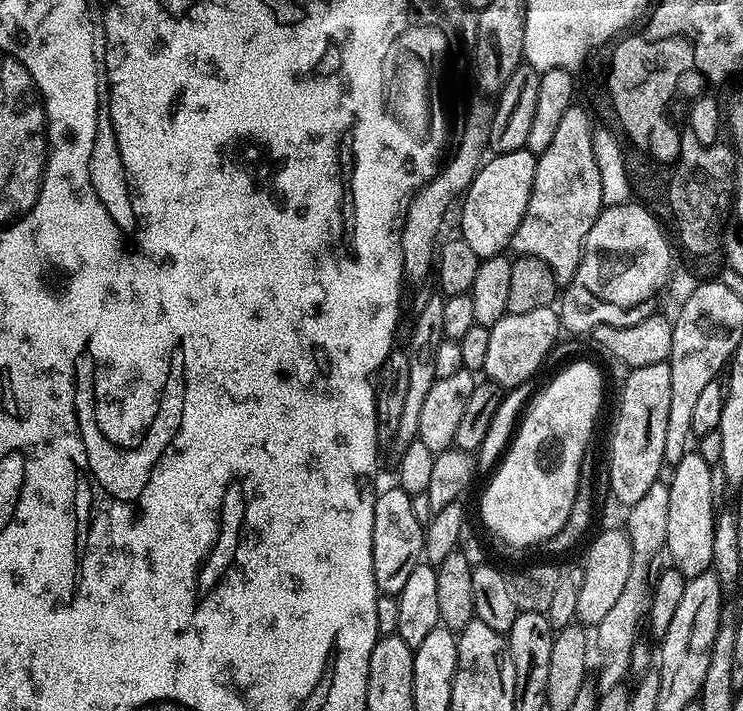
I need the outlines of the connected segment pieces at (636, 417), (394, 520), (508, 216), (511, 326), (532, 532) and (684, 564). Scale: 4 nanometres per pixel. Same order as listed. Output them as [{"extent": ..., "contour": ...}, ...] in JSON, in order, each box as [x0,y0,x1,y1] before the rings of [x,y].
[{"extent":[608,364,670,506],"contour":[[[651,364],[633,368],[627,373],[624,389],[620,392],[620,413],[616,416],[616,425],[612,428],[612,449],[608,452],[608,484],[616,495],[616,500],[624,506],[631,506],[645,497],[646,490],[661,479],[660,467],[665,467],[664,449],[666,422],[670,409],[670,364]]]},{"extent":[372,486,424,596],"contour":[[[392,486],[383,492],[377,491],[374,502],[374,538],[372,557],[374,558],[374,582],[377,593],[399,596],[402,586],[406,586],[408,575],[416,564],[421,563],[424,554],[424,529],[422,517],[414,514],[412,497],[400,487]]]},{"extent":[459,148,536,256],"contour":[[[519,148],[510,154],[493,155],[480,165],[459,205],[459,235],[476,256],[499,256],[511,245],[514,230],[518,230],[518,222],[522,222],[522,214],[526,214],[530,202],[536,157],[527,148]]]},{"extent":[482,306,561,389],"contour":[[[549,306],[539,308],[538,310],[530,310],[527,314],[514,314],[509,312],[507,316],[503,316],[497,324],[493,324],[488,329],[490,334],[490,347],[486,354],[486,362],[484,363],[482,372],[491,383],[500,385],[501,389],[516,388],[519,384],[524,384],[540,367],[544,364],[544,359],[548,356],[548,351],[556,344],[556,335],[561,335],[560,318],[555,307]]]},{"extent":[480,360,604,548],"contour":[[[580,360],[577,364],[568,364],[536,397],[532,400],[532,405],[528,408],[528,413],[524,416],[524,421],[520,424],[520,429],[516,432],[516,437],[512,440],[512,445],[508,448],[508,453],[504,456],[504,461],[500,464],[500,469],[492,476],[492,481],[484,488],[484,497],[480,500],[480,516],[484,519],[484,524],[500,540],[505,540],[508,544],[513,544],[516,548],[528,548],[531,544],[543,545],[545,541],[562,530],[563,524],[570,516],[570,510],[574,507],[576,492],[582,487],[580,480],[580,467],[584,464],[584,455],[588,452],[588,443],[592,440],[592,431],[596,428],[596,419],[600,416],[600,407],[604,404],[604,376],[588,360]]]},{"extent":[666,450,718,578],"contour":[[[688,450],[680,462],[671,469],[672,480],[667,481],[669,488],[669,518],[666,525],[666,555],[668,554],[671,567],[677,568],[685,578],[691,578],[711,569],[711,555],[718,517],[716,500],[712,497],[712,472],[713,465],[706,463],[700,457],[699,451]]]}]

